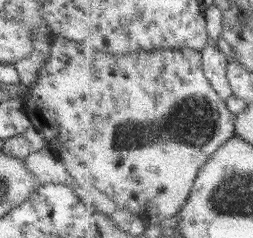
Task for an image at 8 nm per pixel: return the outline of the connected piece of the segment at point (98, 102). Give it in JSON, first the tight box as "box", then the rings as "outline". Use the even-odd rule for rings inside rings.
{"box":[22,36,237,221],"outline":[[[66,36],[52,37],[49,45],[49,56],[46,63],[40,69],[35,81],[29,84],[29,91],[23,95],[22,109],[26,112],[31,125],[48,141],[48,143],[56,143],[56,145],[46,145],[49,149],[56,149],[56,155],[63,161],[64,171],[69,182],[84,194],[100,194],[106,204],[119,214],[134,213],[138,217],[155,221],[157,219],[166,219],[169,217],[177,217],[179,213],[187,205],[191,198],[191,193],[195,187],[196,178],[199,177],[200,168],[208,163],[211,155],[223,146],[230,138],[235,135],[235,123],[237,115],[230,112],[226,107],[226,100],[220,97],[215,87],[211,84],[211,80],[203,69],[203,55],[201,50],[192,49],[190,47],[156,49],[154,51],[132,52],[129,54],[112,53],[104,50],[96,44],[95,46],[85,46],[76,43],[74,40],[68,39]],[[137,124],[144,126],[152,131],[154,141],[136,147],[136,149],[122,149],[115,146],[115,135],[123,125]]]}

